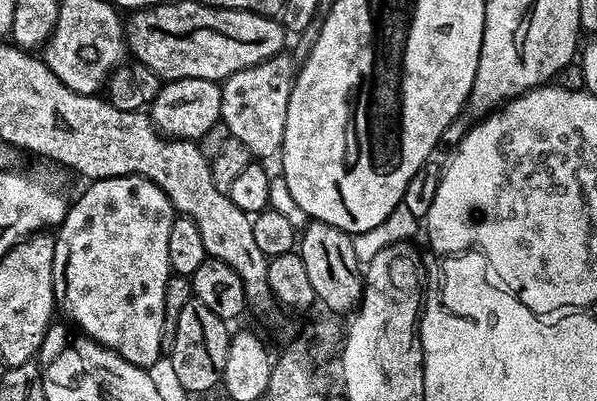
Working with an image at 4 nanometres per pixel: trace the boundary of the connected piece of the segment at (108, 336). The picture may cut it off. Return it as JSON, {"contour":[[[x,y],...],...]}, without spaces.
{"contour":[[[124,174],[111,178],[100,178],[89,183],[90,186],[78,199],[69,203],[66,215],[61,226],[57,227],[54,238],[54,297],[57,305],[71,318],[69,321],[81,333],[94,339],[99,346],[115,350],[129,364],[145,368],[154,368],[158,358],[163,357],[162,332],[166,329],[166,317],[164,316],[164,288],[172,276],[170,261],[168,260],[168,236],[176,217],[174,205],[168,200],[168,196],[152,180],[141,178],[138,174]]]}

